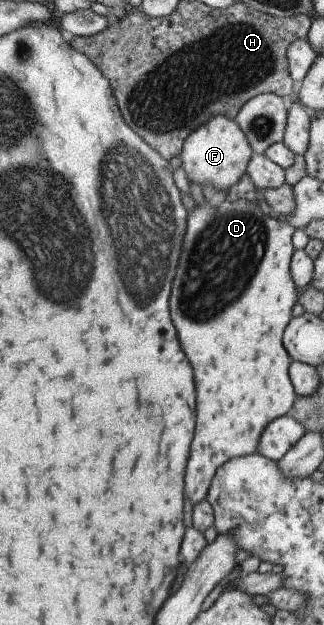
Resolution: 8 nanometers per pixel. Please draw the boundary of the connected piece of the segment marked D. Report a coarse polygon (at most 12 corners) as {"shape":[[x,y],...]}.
{"shape":[[186,212],[170,316],[192,366],[184,496],[295,392],[295,228]]}

